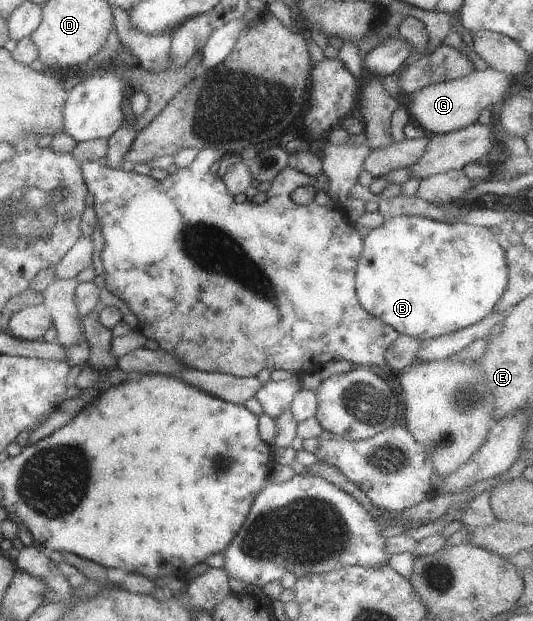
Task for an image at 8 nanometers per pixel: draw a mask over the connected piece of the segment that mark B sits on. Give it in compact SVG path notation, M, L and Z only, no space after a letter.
M397 216L385 220L363 239L354 281L358 305L399 335L420 341L477 323L494 309L508 280L504 250L498 245L494 232L494 229L482 226L434 221L426 217Z

